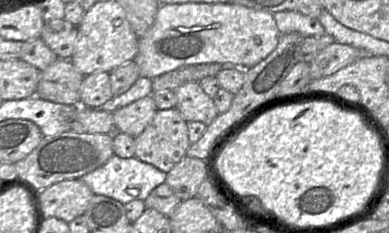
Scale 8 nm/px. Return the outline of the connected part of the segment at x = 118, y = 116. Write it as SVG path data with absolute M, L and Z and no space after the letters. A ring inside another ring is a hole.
M152 95L121 107L113 112L115 131L136 138L151 123L157 111Z

